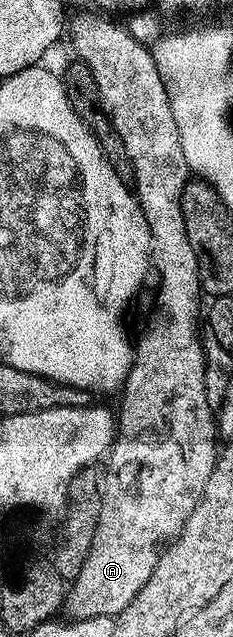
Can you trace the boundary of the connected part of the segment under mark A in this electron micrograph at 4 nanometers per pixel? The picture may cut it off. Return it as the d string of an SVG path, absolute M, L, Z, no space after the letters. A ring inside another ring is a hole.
M78 16L74 20L74 25L69 25L68 32L74 35L74 48L78 51L77 59L88 66L88 70L92 70L92 78L96 78L96 90L98 91L98 100L102 104L102 111L105 112L107 118L112 122L112 126L116 130L116 134L120 134L120 142L124 142L124 150L128 154L128 158L134 167L134 182L132 185L133 191L138 198L138 204L142 208L144 218L150 227L150 259L152 261L153 271L158 271L158 305L154 308L154 313L150 316L150 321L146 324L146 329L142 332L142 337L136 340L132 348L132 359L130 362L130 372L126 376L126 382L120 389L120 397L122 396L122 405L116 408L116 437L114 446L108 453L106 464L106 489L101 489L101 502L98 521L95 523L95 532L92 534L91 548L87 552L87 556L83 560L83 564L79 568L78 575L72 580L66 593L64 601L64 612L70 620L87 620L88 618L96 618L97 616L109 616L111 618L119 616L124 610L124 606L128 606L128 602L132 600L140 590L140 586L144 586L144 582L148 580L152 574L152 570L156 566L159 556L162 555L163 548L182 532L184 522L188 522L188 518L192 514L192 510L196 510L196 506L202 497L204 486L208 482L208 478L212 474L216 461L216 448L214 452L214 438L216 439L216 412L210 407L208 402L208 394L204 394L204 374L206 373L206 355L202 352L202 337L203 333L198 332L198 324L200 328L200 313L204 308L204 293L200 286L200 278L198 277L198 263L196 262L196 254L192 254L192 242L188 242L188 234L184 226L184 214L182 213L184 201L182 199L182 191L187 180L191 179L192 173L190 167L186 165L184 158L184 150L180 146L180 134L176 126L176 118L172 118L172 110L170 109L170 95L166 92L166 83L162 81L162 75L158 72L158 64L154 60L153 51L146 47L143 43L131 38L125 31L122 32L118 28L113 28L110 24L105 24L104 21L94 18L89 20L86 16Z

